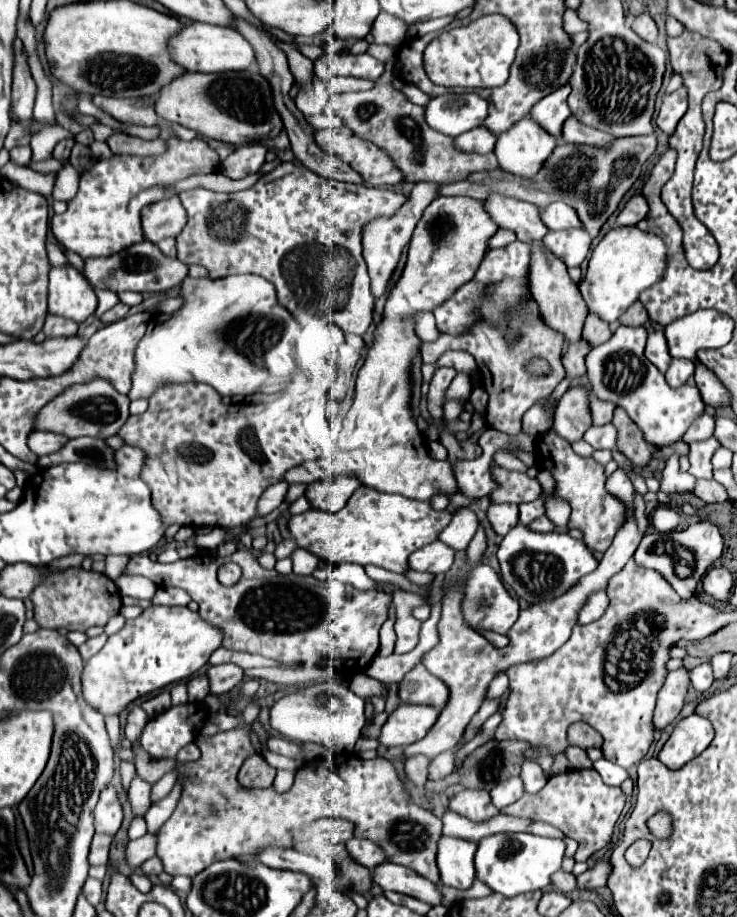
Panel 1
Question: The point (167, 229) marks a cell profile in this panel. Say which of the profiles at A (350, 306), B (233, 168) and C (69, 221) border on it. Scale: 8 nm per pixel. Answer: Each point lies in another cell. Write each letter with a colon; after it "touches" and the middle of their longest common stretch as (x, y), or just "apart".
A: touches (185, 213)
B: apart
C: touches (147, 206)

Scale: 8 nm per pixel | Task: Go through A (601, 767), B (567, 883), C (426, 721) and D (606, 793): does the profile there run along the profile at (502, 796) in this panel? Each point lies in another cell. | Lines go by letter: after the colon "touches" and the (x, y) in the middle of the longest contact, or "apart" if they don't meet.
A: apart
B: apart
C: apart
D: touches (513, 802)

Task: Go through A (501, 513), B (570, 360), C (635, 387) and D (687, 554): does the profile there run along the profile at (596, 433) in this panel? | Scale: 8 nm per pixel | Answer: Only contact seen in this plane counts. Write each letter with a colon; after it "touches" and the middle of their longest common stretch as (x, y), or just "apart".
A: apart
B: apart
C: apart
D: apart

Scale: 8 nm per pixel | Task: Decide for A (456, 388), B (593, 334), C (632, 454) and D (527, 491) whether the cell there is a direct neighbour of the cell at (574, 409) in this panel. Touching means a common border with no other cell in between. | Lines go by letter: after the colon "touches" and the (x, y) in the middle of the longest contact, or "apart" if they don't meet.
A: apart
B: apart
C: apart
D: apart

